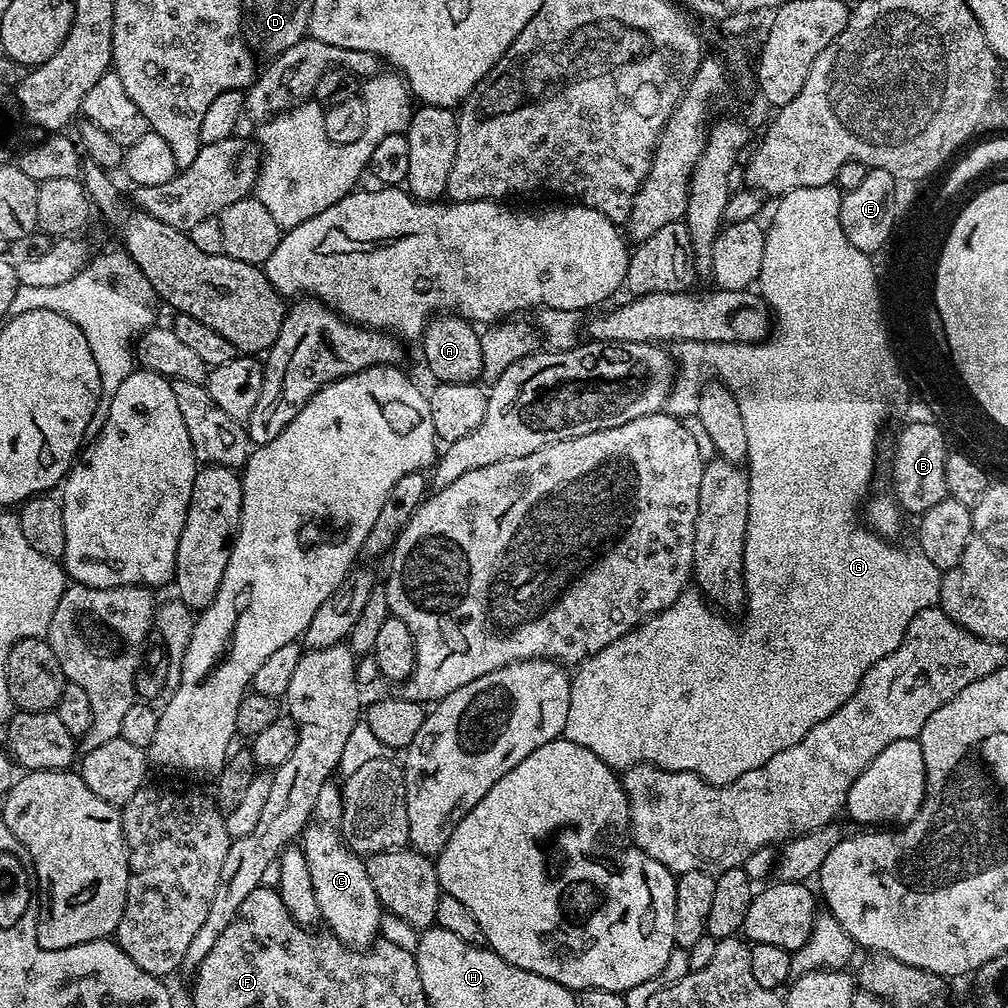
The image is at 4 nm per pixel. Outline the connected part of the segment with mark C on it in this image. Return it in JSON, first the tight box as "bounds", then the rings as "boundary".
{"bounds":[302,782,382,950],"boundary":[[[330,782],[322,786],[318,799],[314,801],[312,816],[302,833],[302,847],[306,854],[306,866],[310,866],[321,921],[327,931],[344,944],[363,950],[377,939],[382,905],[370,882],[370,874],[366,874],[365,857],[353,852],[340,835],[343,805],[344,793],[339,783]]]}

